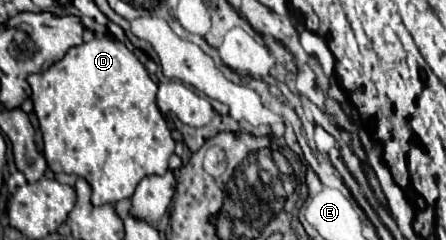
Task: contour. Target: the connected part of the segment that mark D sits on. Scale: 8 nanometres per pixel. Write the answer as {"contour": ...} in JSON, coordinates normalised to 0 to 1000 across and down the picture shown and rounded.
{"contour":[[[209,158],[182,192],[164,192],[141,250],[87,308],[65,308],[61,342],[74,375],[74,442],[87,492],[87,525],[101,583],[101,667],[110,700],[132,725],[173,725],[191,742],[209,792],[204,850],[262,850],[267,833],[294,825],[316,742],[339,725],[370,725],[374,667],[388,642],[392,592],[374,533],[365,475],[348,433],[352,350],[334,325],[325,275],[303,242],[298,217],[267,167]]]}

